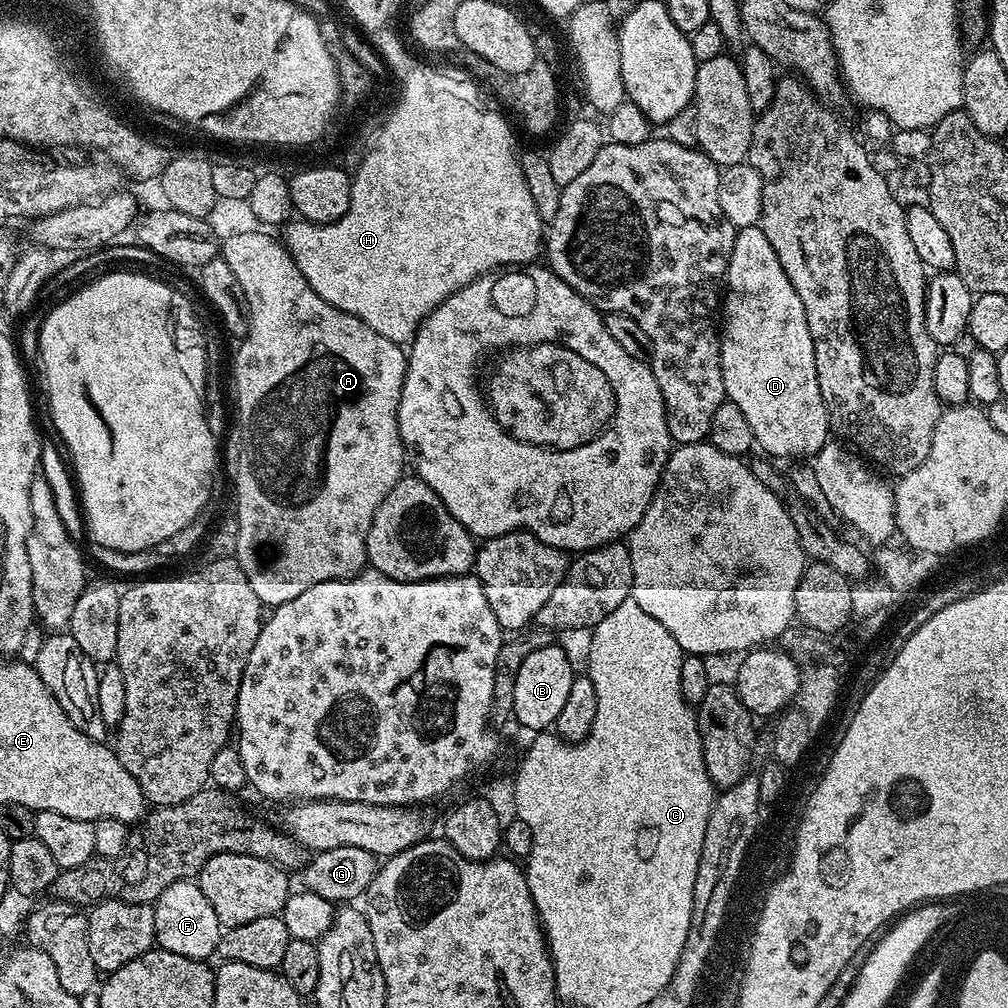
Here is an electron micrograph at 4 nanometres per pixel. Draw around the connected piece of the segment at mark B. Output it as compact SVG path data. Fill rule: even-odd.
M554 642L550 646L542 646L542 650L534 650L518 666L518 674L514 678L514 706L512 716L524 728L529 728L529 733L539 734L551 729L556 723L558 714L562 714L562 706L566 706L566 697L570 695L570 682L574 675L572 660L559 648L559 643Z

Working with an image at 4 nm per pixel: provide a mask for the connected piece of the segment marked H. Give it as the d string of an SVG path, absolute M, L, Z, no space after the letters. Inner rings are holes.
M406 90L403 104L397 109L396 116L393 116L391 124L388 124L387 131L383 134L383 139L379 147L368 156L367 163L364 163L363 171L360 171L356 188L353 190L355 196L352 202L352 211L348 215L343 215L329 224L315 224L309 220L293 218L283 225L282 243L288 249L298 270L302 270L302 278L310 282L310 290L318 294L330 306L366 322L370 330L378 330L382 338L390 338L390 342L401 346L411 345L415 338L420 324L428 317L432 311L447 296L462 290L470 282L474 282L485 274L495 273L497 270L507 269L509 266L528 266L533 263L536 255L541 255L542 245L546 240L546 224L541 220L538 210L534 207L534 197L530 195L529 188L526 187L526 178L522 178L522 166L520 165L520 152L518 148L508 148L508 146L518 146L508 144L510 138L502 132L502 126L496 124L484 124L482 118L478 120L464 120L466 116L460 112L464 106L426 106L426 90Z

